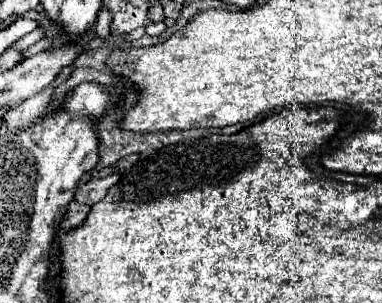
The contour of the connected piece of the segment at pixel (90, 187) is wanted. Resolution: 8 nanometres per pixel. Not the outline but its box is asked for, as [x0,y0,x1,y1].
[74,172,122,206]

